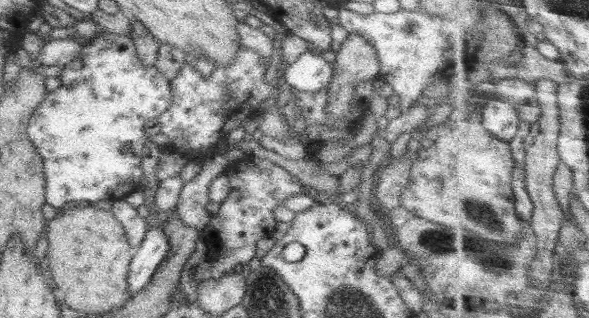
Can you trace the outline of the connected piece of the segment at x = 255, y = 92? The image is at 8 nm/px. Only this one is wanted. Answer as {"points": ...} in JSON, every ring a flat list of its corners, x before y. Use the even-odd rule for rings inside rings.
{"points":[[240,47,233,62,230,67,215,67,210,77,203,77,186,63,169,82,173,95,171,106,157,117,162,125,161,141,166,147,179,152,187,163,212,156,227,140,232,129,242,127,245,121,260,112,260,103,274,95,274,84,266,83,265,61,254,49]]}

